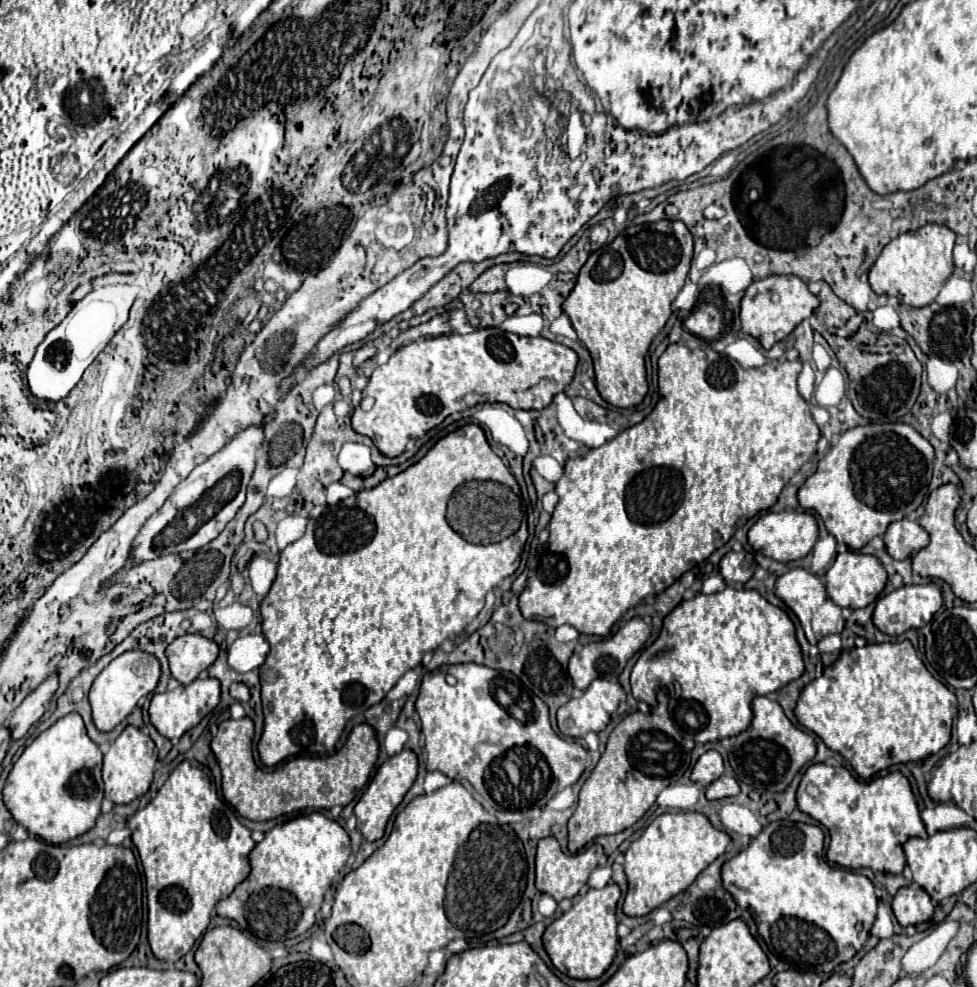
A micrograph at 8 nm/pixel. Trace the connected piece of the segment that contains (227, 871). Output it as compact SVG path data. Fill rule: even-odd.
M183 760L159 788L157 796L143 808L137 810L129 820L133 844L139 850L141 864L147 880L147 900L149 900L149 944L155 958L165 962L177 962L195 944L195 940L205 932L211 920L215 904L229 896L237 884L241 884L249 872L249 852L255 842L251 830L243 826L231 804L219 800L215 784L203 772L199 762Z

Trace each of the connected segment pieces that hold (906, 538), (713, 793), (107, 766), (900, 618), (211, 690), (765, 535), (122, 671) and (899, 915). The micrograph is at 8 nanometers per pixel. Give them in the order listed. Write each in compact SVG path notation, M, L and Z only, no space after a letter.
M907 518L893 522L883 538L887 552L895 560L905 560L929 544L929 534L925 532L925 528L921 528L919 522L911 522Z
M725 774L707 786L707 798L709 800L721 800L721 798L737 796L737 794L739 794L737 780L731 776L725 776Z
M127 726L111 744L109 752L103 758L103 782L105 782L105 798L113 804L129 804L131 800L143 796L153 780L157 760L157 746L151 736L143 734L135 726Z
M933 582L901 586L877 600L873 622L881 632L899 636L909 628L925 626L941 604L941 588Z
M195 678L187 686L177 686L175 690L167 690L163 694L153 694L151 706L149 706L149 716L153 726L169 740L181 738L187 730L195 728L217 704L221 696L221 684L217 678Z
M767 512L751 526L749 544L763 556L779 562L791 562L805 558L817 542L817 536L817 520L811 512Z
M127 650L117 656L93 682L89 692L89 702L93 706L93 720L101 732L113 730L131 710L137 706L139 698L155 690L161 676L161 664L153 654L143 650Z
M915 882L911 886L903 886L895 894L891 906L893 906L895 918L903 927L927 922L935 912L931 896L921 886L917 886Z

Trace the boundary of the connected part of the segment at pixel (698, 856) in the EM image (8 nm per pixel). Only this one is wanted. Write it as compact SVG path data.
M667 812L657 816L643 836L631 842L625 852L623 868L629 880L629 890L623 902L623 912L627 916L645 916L673 896L685 892L715 858L725 854L729 842L731 836L717 830L701 812Z

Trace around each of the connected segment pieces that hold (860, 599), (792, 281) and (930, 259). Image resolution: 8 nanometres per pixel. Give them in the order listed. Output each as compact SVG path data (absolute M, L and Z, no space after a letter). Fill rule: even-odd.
M843 552L837 554L833 566L827 570L825 574L825 588L827 588L827 596L841 608L865 608L869 604L873 604L879 594L885 588L887 582L887 572L883 568L883 564L869 554L861 554L861 552Z
M767 276L755 280L741 300L741 328L745 334L751 334L761 342L765 350L769 350L775 342L783 340L793 332L793 328L809 318L813 310L819 306L819 298L809 292L807 284L799 276Z
M925 224L915 232L905 232L893 238L869 272L869 284L875 294L891 294L909 306L931 304L945 280L953 272L955 232L941 224Z

